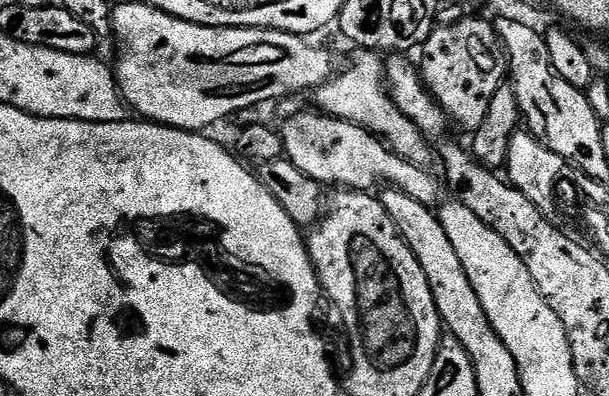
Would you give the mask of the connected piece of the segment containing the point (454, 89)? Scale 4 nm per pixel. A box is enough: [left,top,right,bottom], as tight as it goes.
[421,16,509,132]

